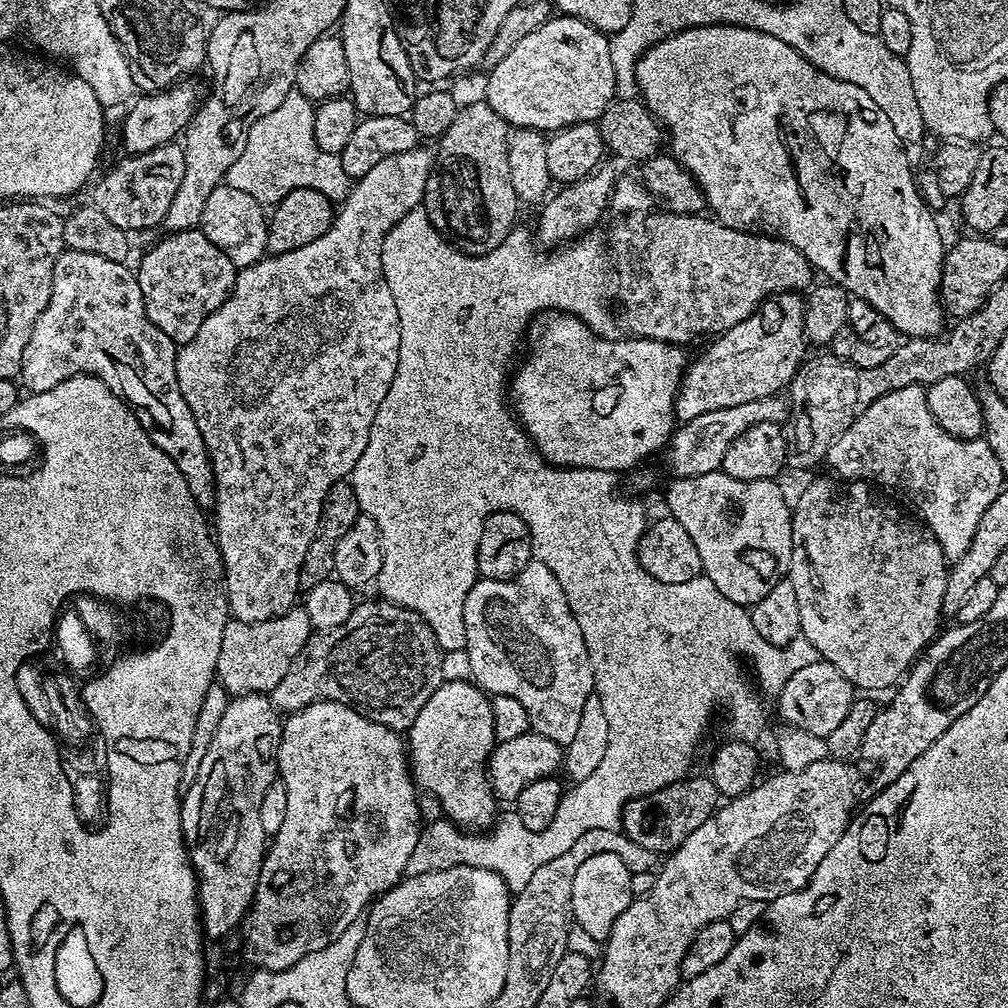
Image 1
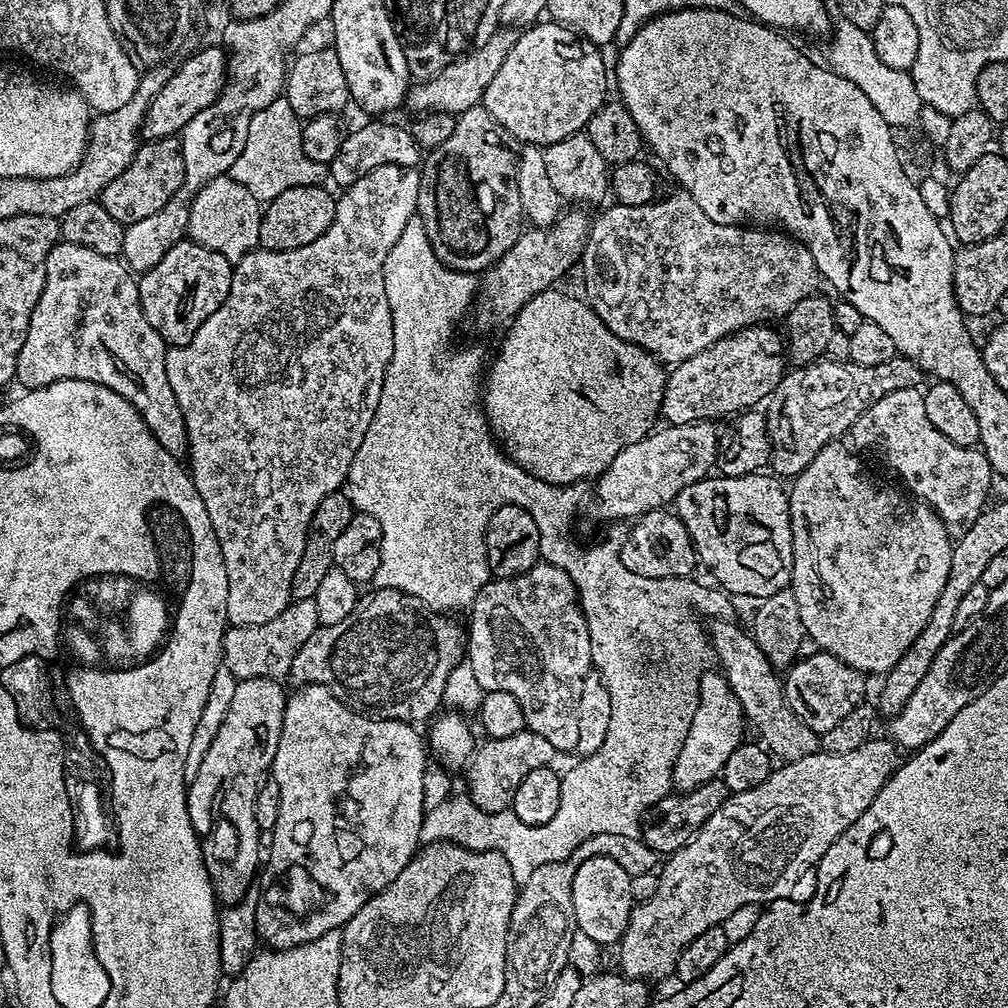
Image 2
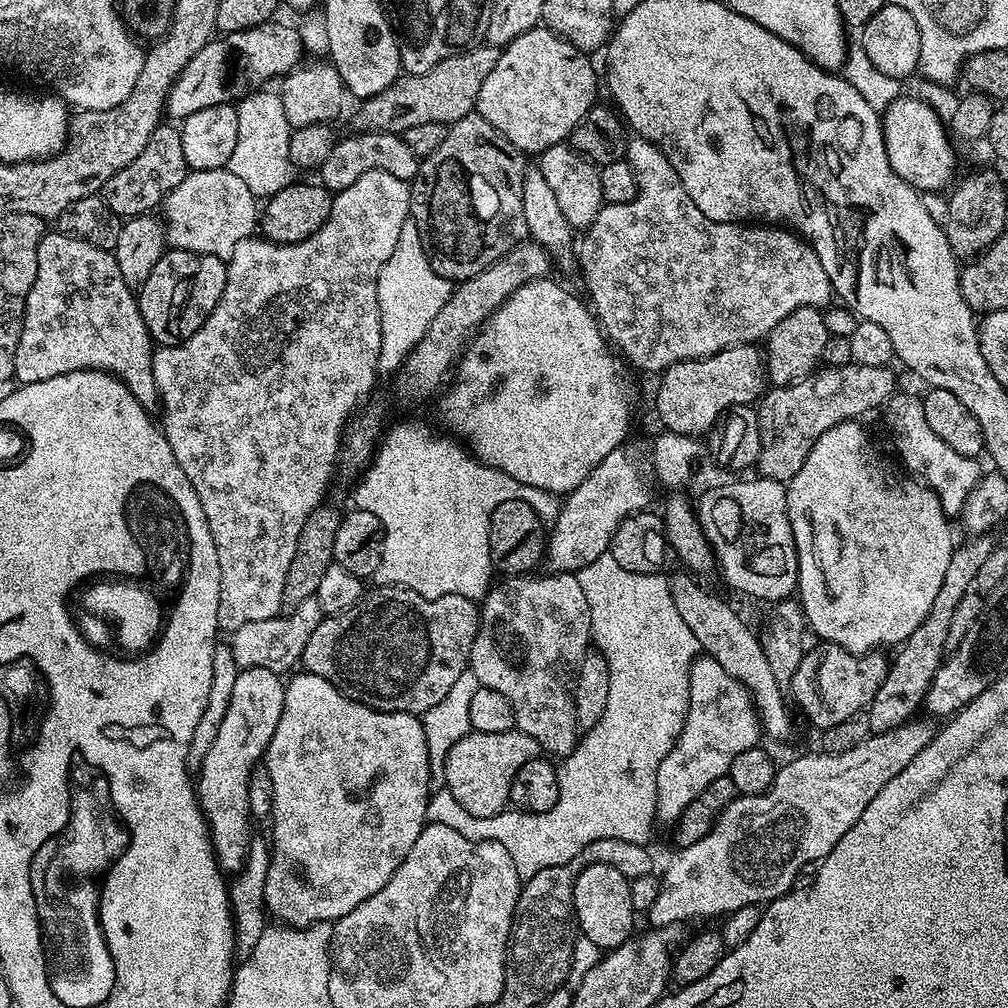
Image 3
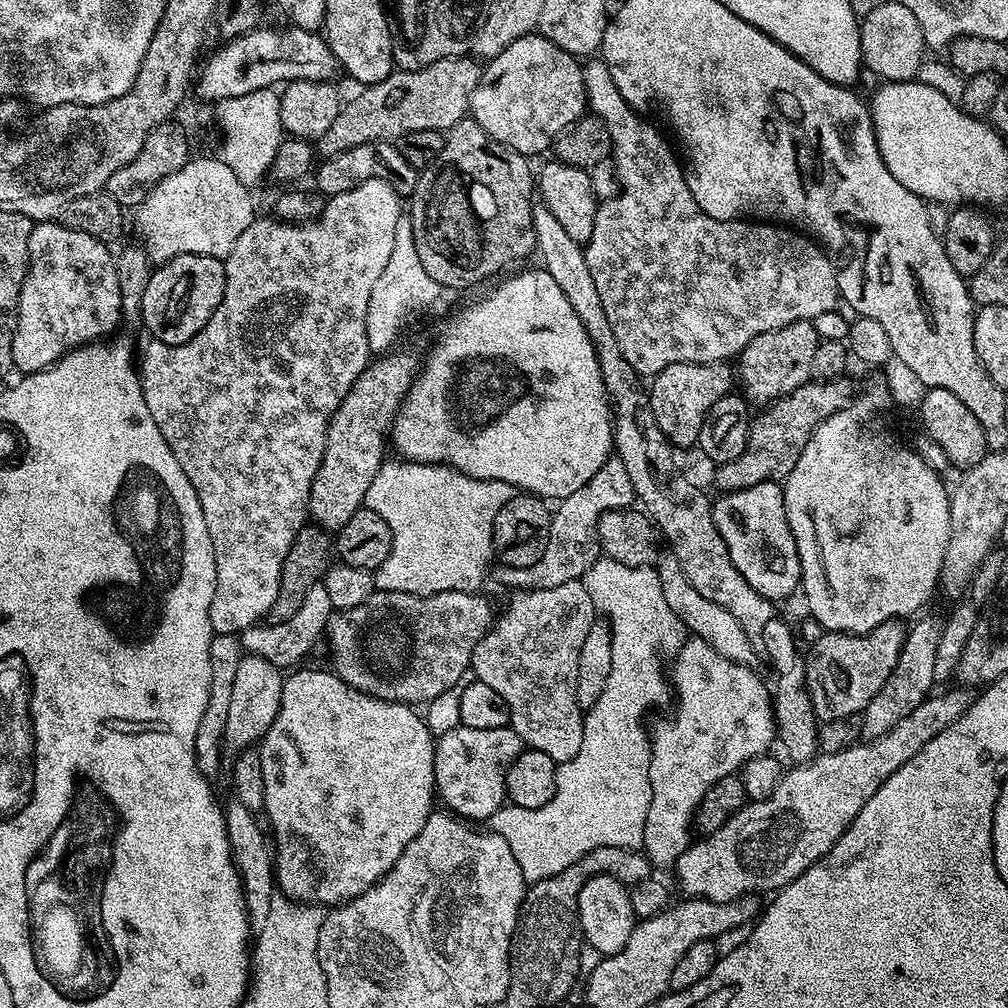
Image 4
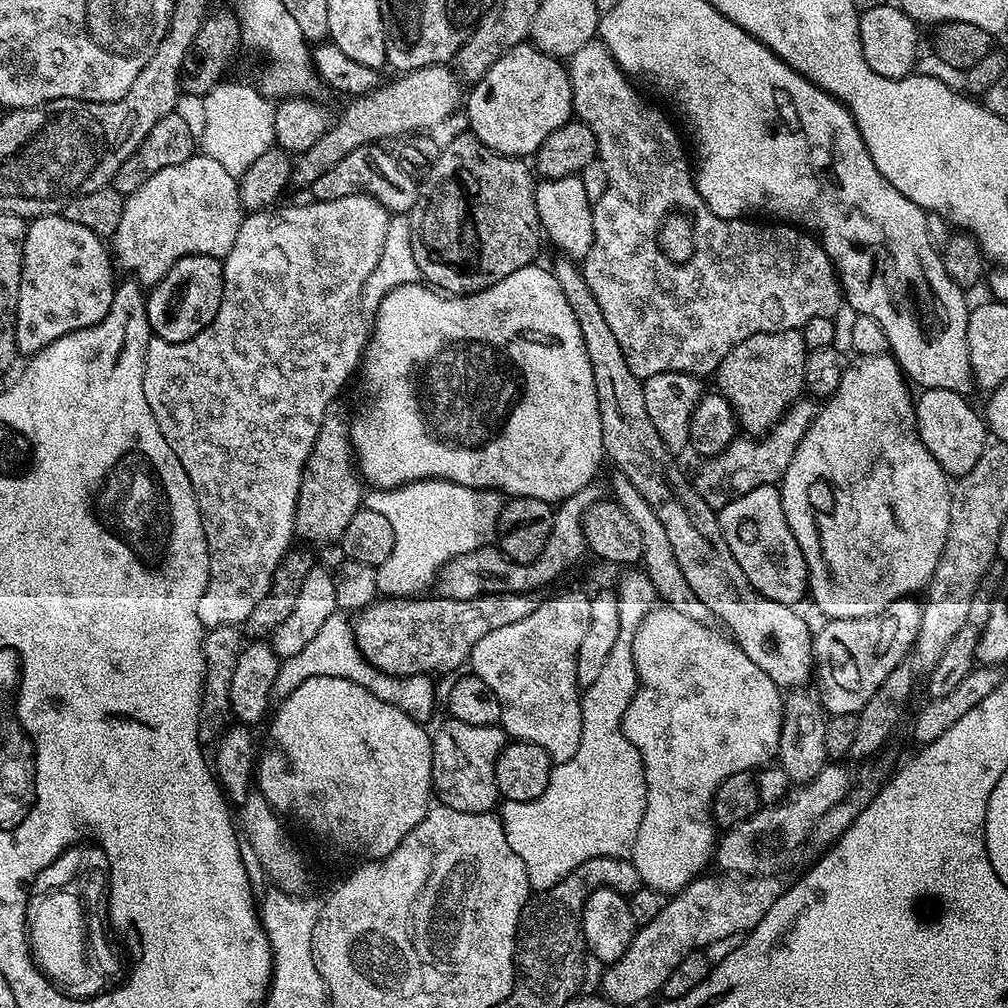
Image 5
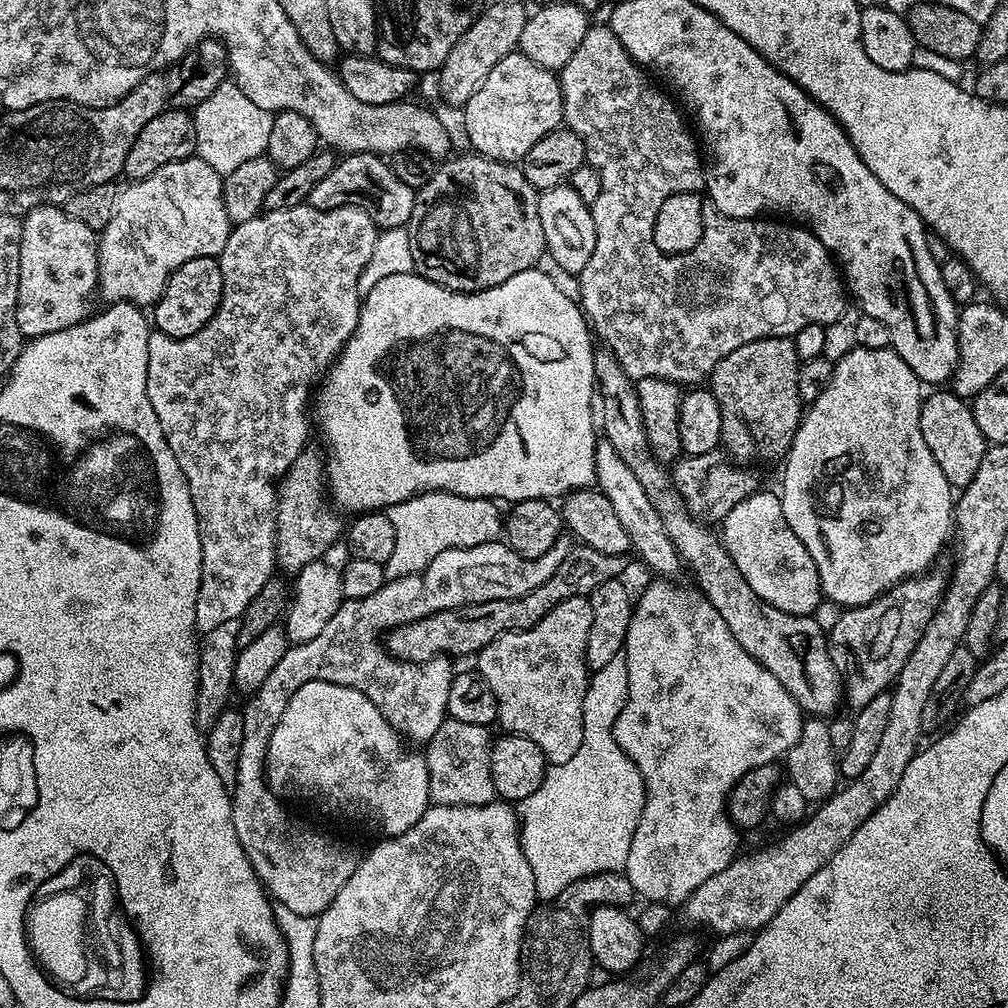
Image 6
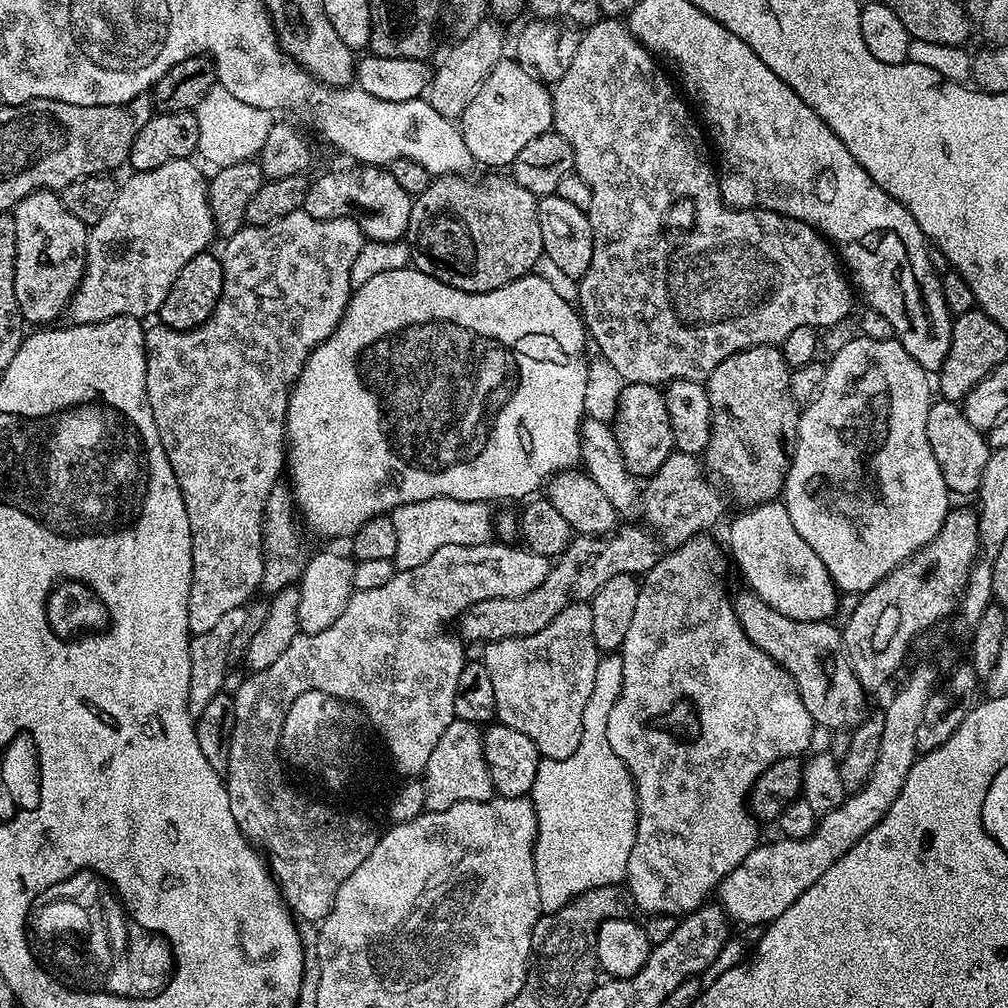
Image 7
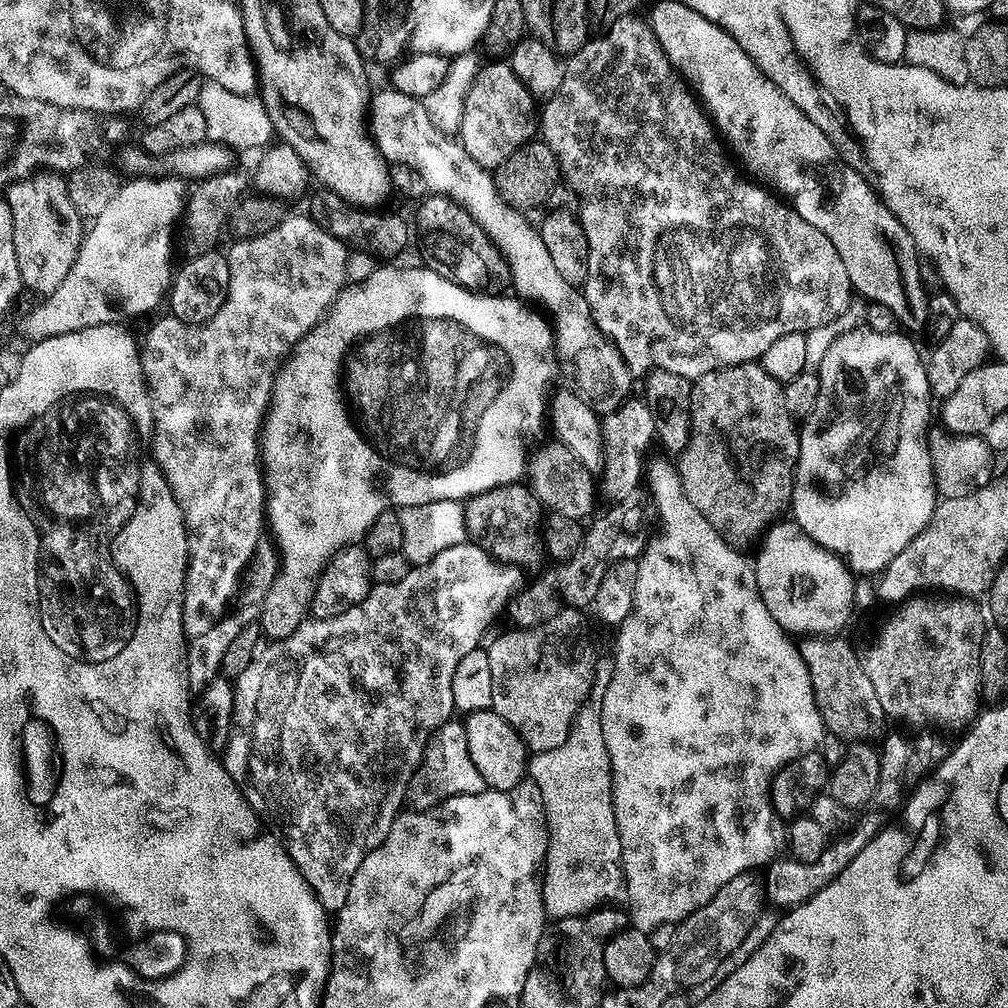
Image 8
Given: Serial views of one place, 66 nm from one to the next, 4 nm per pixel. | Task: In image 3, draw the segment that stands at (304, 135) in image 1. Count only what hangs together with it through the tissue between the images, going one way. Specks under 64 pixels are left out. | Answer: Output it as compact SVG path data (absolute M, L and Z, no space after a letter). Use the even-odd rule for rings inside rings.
M279 102L272 104L244 104L236 108L238 114L238 144L230 154L228 171L242 178L257 198L269 198L294 181L294 169L290 158L290 142L293 127Z

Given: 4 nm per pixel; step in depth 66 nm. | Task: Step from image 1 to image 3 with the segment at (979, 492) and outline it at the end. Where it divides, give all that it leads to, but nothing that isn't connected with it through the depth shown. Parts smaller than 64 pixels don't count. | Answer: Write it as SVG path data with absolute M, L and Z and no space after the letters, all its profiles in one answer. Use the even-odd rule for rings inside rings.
M903 390L897 391L888 397L883 412L884 420L892 431L892 440L896 443L896 452L900 455L899 463L911 475L923 480L934 490L934 494L938 494L942 510L948 517L959 517L982 475L981 461L966 454L958 454L958 450L946 446L946 442L942 442L942 438L930 430L930 422L926 422L924 401L919 395L907 396Z

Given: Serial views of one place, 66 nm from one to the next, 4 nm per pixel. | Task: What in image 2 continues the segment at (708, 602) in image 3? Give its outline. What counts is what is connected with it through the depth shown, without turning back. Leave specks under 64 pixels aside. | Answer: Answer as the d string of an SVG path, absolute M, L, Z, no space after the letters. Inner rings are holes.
M732 618L713 619L706 631L718 664L720 660L722 675L728 679L728 685L742 706L745 721L751 727L752 724L756 727L757 734L761 736L757 737L773 757L787 762L821 751L821 737L808 725L807 720L798 718L798 714L790 710L784 697L781 673L773 668L766 654L758 650L758 642L754 642L751 631L747 627L739 628Z

